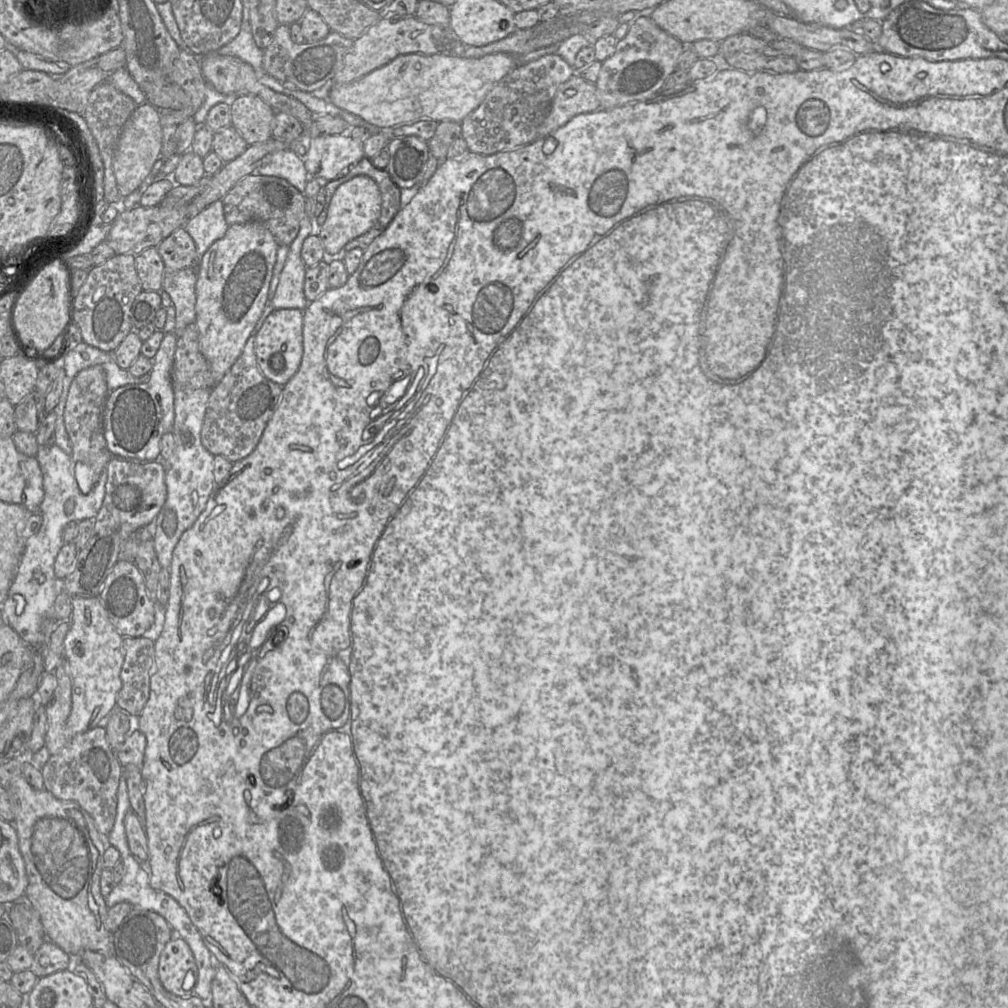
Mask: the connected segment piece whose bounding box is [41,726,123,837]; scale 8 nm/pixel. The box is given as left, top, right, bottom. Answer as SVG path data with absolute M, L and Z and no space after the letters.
M97 726L70 738L57 754L50 756L41 773L44 789L58 799L78 803L93 818L101 835L108 836L116 818L123 766L107 741L106 727Z

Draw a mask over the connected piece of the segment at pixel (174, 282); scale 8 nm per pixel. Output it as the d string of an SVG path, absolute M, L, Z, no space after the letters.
M183 227L176 229L158 246L157 250L164 263L162 290L167 292L175 307L175 328L177 337L184 329L196 319L196 282L200 268L201 257L198 255L196 245L191 236Z

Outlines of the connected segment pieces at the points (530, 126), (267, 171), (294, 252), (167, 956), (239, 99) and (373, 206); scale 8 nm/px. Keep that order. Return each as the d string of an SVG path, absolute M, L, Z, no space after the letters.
M556 53L542 56L525 64L518 64L495 84L480 105L460 122L461 137L465 139L468 151L492 155L521 147L537 139L539 128L550 110L558 88L574 73L575 69Z
M290 149L277 151L266 158L253 174L282 178L301 193L304 193L308 182L308 173L303 160Z
M305 216L300 223L300 229L289 246L288 256L280 274L280 280L274 296L266 306L261 316L268 316L275 310L299 309L306 310L309 301L304 294L304 281L307 267L301 258L301 249L304 240L311 235L312 224Z
M174 936L164 947L158 976L164 989L178 997L191 997L198 979L193 953L182 938Z
M237 95L230 100L231 125L249 145L263 143L272 137L276 113L256 95Z
M358 175L340 185L332 196L327 218L320 228L319 238L325 252L335 255L351 240L363 235L378 224L382 198L376 182L365 175Z

